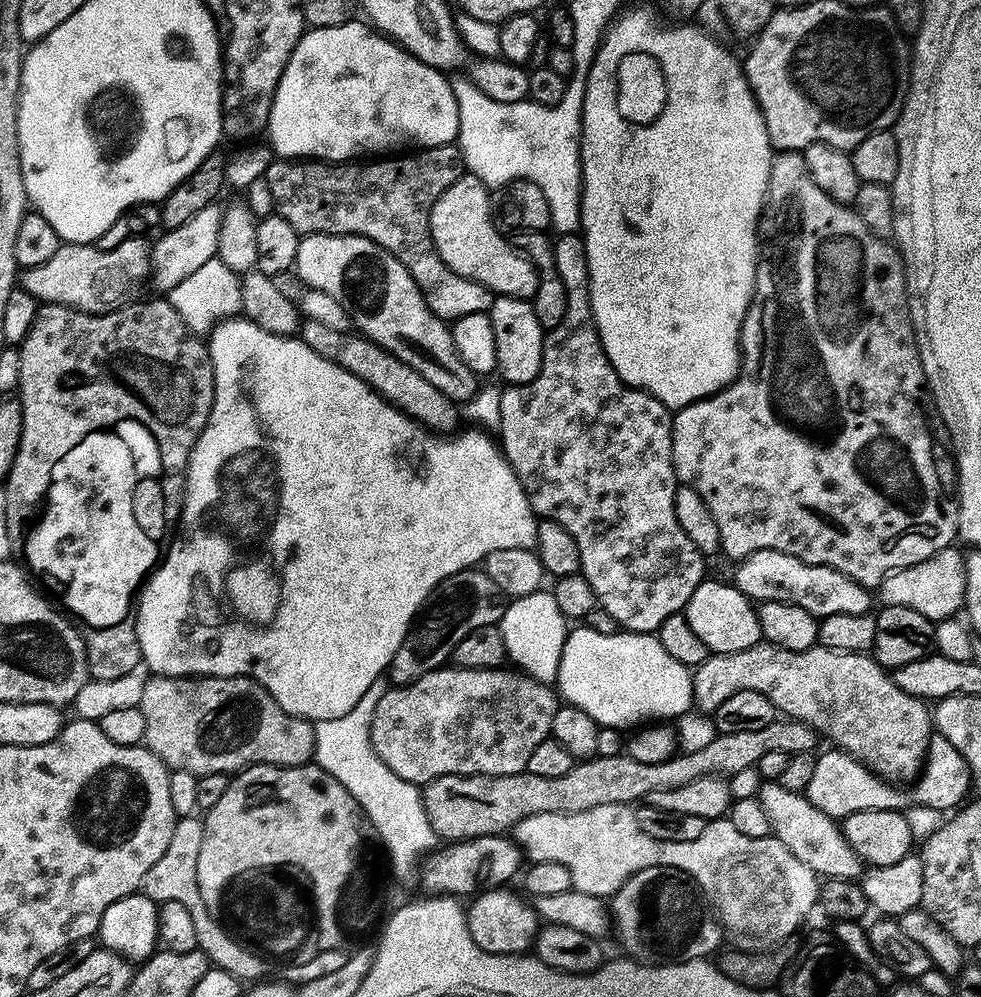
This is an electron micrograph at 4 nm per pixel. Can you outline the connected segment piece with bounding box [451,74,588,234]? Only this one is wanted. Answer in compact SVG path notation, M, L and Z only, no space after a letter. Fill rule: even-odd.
M573 75L562 102L552 108L533 104L527 98L513 104L496 102L468 78L453 79L451 85L458 102L458 147L465 169L492 190L511 180L529 180L542 186L542 194L546 194L546 202L550 202L551 231L579 233L582 228L580 125L584 123L584 96L588 93L585 77Z

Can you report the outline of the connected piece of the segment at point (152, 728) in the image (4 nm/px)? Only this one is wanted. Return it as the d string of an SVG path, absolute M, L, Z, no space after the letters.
M149 675L144 681L139 705L146 718L144 744L172 770L190 770L198 778L206 774L235 774L252 764L276 764L293 768L313 759L315 732L302 716L282 710L267 690L248 676L179 676Z

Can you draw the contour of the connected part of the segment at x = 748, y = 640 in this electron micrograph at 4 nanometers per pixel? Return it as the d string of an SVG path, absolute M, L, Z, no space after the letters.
M706 578L694 590L694 594L690 594L682 614L686 622L690 622L690 630L694 630L694 634L706 642L709 653L730 654L750 650L761 643L762 633L753 601L744 596L735 583L723 584L720 580Z

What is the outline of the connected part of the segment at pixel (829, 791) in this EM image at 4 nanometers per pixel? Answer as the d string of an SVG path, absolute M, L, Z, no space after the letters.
M831 751L816 756L814 778L810 778L810 786L806 790L808 800L818 810L822 810L822 814L843 818L862 810L900 810L905 807L903 804L907 802L908 796L899 792L895 783L876 775L847 752Z

